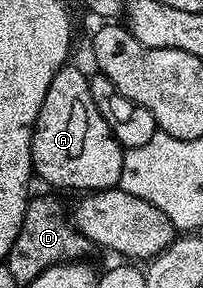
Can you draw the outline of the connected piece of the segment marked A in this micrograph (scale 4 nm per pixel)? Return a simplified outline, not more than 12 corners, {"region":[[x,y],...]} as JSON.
{"region":[[54,75],[32,126],[32,168],[56,189],[120,184],[124,146],[90,77]]}

